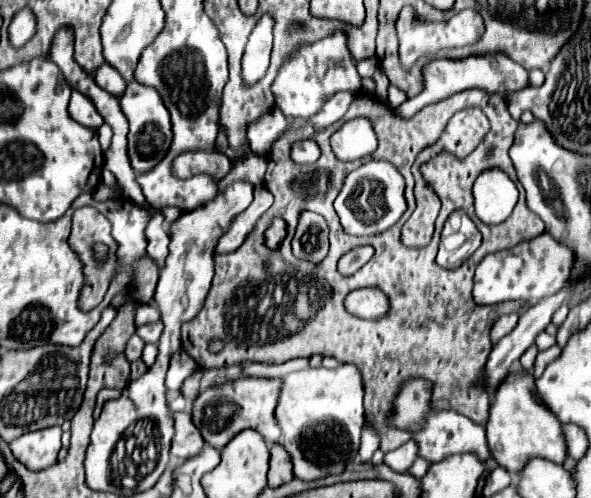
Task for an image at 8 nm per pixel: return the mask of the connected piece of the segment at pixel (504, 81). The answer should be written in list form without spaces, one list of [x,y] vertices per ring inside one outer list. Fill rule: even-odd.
[[[494,52],[494,54],[486,54],[486,56],[468,56],[468,58],[462,58],[462,60],[434,60],[434,62],[426,64],[422,68],[422,78],[424,78],[424,88],[418,96],[408,98],[404,104],[400,104],[396,108],[390,106],[390,102],[386,100],[384,102],[386,108],[390,112],[394,112],[398,118],[406,120],[406,118],[412,118],[424,106],[440,102],[440,100],[444,100],[444,98],[448,98],[456,92],[468,90],[468,88],[480,88],[480,90],[486,90],[486,92],[498,92],[500,96],[508,96],[514,90],[526,88],[528,72],[518,62],[508,58],[506,54]]]

